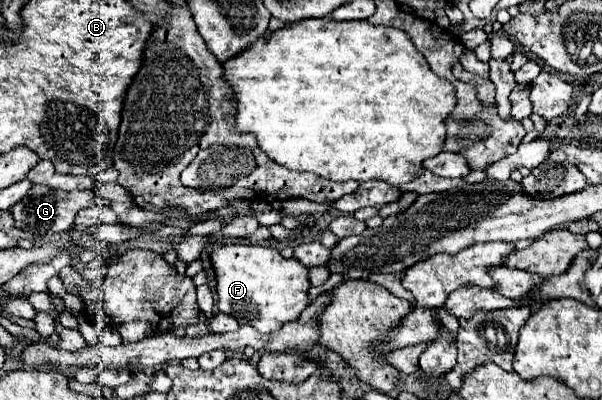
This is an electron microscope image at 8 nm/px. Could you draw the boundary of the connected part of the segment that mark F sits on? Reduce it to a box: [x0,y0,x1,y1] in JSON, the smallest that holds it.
[209,244,311,334]

